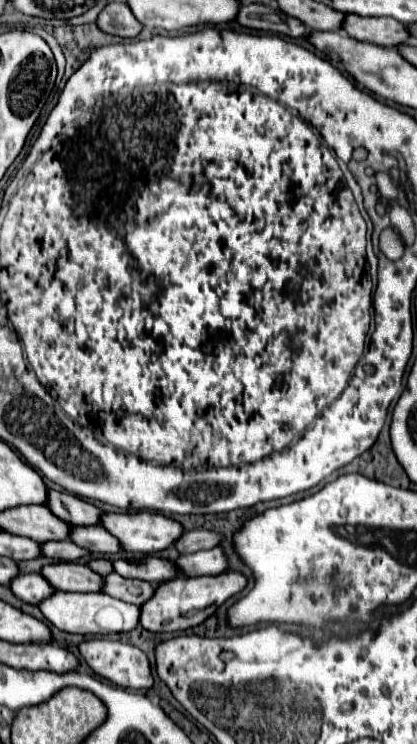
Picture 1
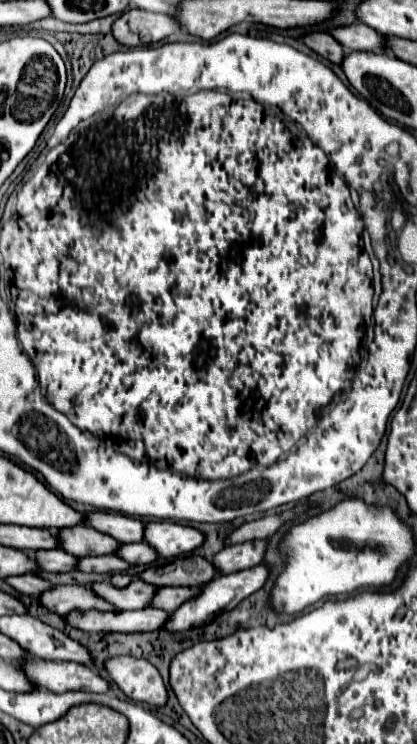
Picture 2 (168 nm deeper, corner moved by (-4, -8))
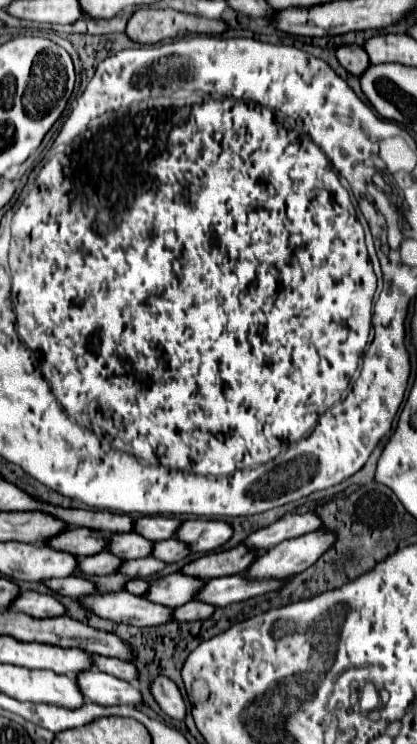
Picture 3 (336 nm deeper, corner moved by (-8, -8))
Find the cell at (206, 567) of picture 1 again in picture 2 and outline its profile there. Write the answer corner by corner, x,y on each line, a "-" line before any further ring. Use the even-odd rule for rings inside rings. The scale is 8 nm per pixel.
266,540
226,546
212,558
212,566
216,568
218,576
254,568
256,564
260,564
264,556
264,548
266,548

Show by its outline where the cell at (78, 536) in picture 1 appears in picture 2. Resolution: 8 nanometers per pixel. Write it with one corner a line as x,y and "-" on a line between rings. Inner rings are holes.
146,542
122,544
122,546
118,546
114,556
126,560
128,564
150,564
150,562
154,562
158,558
156,552
150,546
146,546

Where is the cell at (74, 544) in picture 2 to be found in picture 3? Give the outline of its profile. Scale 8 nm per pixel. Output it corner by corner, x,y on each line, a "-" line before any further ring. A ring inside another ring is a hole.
128,532
128,534
112,534
112,554
124,560
134,560
134,558
146,558
152,554
154,542
144,538
138,532

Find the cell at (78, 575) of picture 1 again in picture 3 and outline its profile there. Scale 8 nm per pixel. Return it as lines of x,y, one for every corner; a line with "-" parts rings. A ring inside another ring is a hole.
182,572
166,574
166,576
154,578
150,582
150,590
148,590
146,598
156,604
162,604
162,606
178,608
178,606
184,606
186,602
190,602
206,586
206,582
208,582
206,578
188,576

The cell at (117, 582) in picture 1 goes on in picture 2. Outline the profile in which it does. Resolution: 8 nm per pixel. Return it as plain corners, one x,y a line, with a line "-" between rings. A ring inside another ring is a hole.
158,588
154,598
150,600
152,608
160,608
164,612
172,612
176,610
182,602
186,602
188,598
196,596
200,592
200,588

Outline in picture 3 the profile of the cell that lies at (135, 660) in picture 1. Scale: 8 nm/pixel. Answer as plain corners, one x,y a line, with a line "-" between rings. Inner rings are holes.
156,678
152,684
152,696
160,704
160,708
174,720
186,718
186,704
178,690
178,686
168,678

